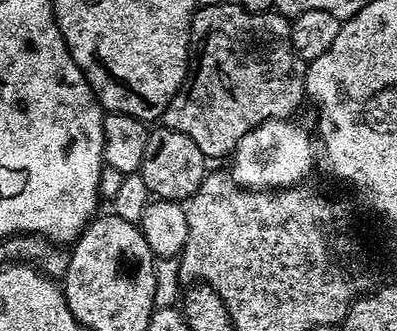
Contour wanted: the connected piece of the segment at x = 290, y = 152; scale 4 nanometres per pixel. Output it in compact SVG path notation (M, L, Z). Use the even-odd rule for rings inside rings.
M294 120L265 122L238 141L232 161L232 177L240 186L271 192L289 188L301 183L302 177L310 170L310 138Z

